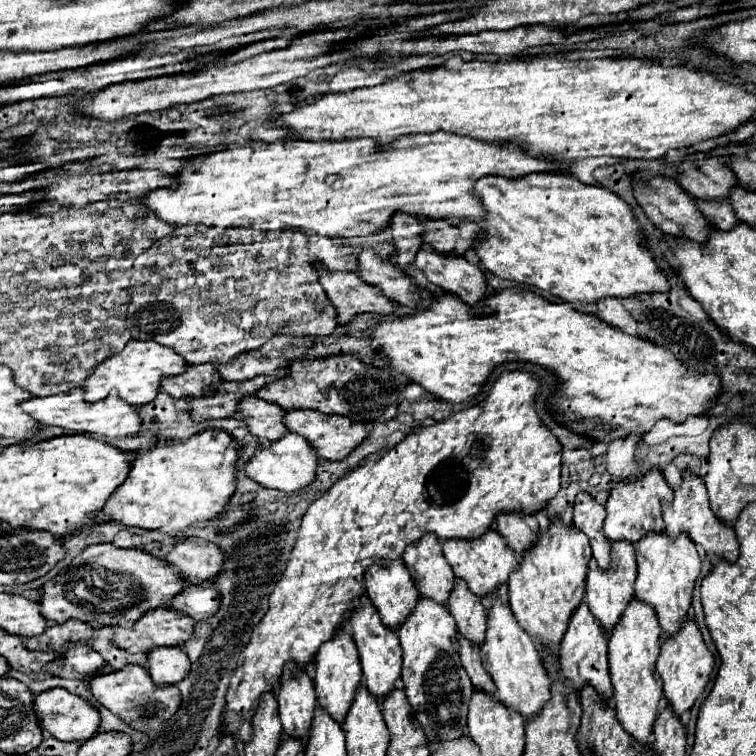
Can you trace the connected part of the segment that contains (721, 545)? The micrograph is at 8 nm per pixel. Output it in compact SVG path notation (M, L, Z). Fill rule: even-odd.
M691 471L683 473L681 485L675 489L675 499L671 503L663 505L663 519L665 519L665 531L669 537L677 537L679 533L687 533L697 545L701 545L709 555L725 557L727 561L737 561L739 557L739 541L731 525L723 523L709 505L707 489L701 475L695 475Z

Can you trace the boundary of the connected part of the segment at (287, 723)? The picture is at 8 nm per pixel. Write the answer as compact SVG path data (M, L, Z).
M287 663L281 673L281 691L277 691L283 731L289 737L307 739L317 695L311 677L297 663Z

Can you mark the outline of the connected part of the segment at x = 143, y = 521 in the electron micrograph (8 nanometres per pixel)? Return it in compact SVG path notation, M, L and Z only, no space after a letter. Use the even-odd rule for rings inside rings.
M207 429L195 433L183 443L157 443L137 453L137 457L131 461L131 471L125 483L111 493L103 513L99 515L107 515L123 525L159 529L167 535L177 535L179 531L199 521L213 519L223 511L225 503L235 491L235 461L237 461L237 443L229 433L221 429Z

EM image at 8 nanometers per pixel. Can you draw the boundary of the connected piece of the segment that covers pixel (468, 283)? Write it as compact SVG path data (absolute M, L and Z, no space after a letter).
M419 249L415 267L423 271L433 285L459 295L471 307L479 309L479 303L483 303L483 295L487 293L483 271L463 255L443 255L431 249Z

